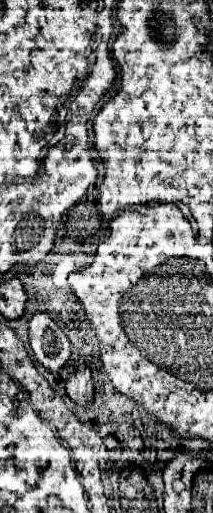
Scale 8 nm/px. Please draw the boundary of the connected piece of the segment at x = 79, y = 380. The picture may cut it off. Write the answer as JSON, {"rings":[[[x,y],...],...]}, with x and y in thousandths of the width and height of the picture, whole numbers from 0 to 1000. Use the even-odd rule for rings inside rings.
{"rings":[[[376,710],[338,721],[329,741],[310,749],[310,768],[366,788],[366,791],[413,791],[432,788],[432,772],[441,772],[441,752],[432,752],[432,733],[423,733],[423,717]]]}

